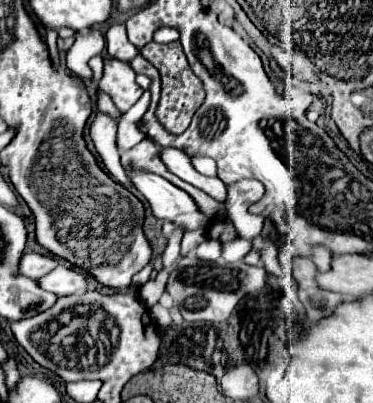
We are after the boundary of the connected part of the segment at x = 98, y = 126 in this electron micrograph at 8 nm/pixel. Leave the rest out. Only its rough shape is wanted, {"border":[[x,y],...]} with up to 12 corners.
{"border":[[96,111],[90,137],[110,177],[134,187],[116,149],[114,119]]}

